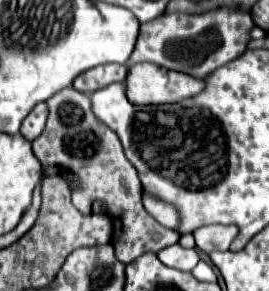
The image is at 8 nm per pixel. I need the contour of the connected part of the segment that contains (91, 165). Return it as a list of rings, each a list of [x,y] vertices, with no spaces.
[[[65,88],[61,92],[57,92],[55,96],[51,96],[47,100],[49,104],[49,118],[47,118],[47,126],[41,132],[41,136],[33,142],[33,152],[35,156],[41,160],[43,164],[43,176],[45,178],[45,166],[63,166],[69,168],[71,172],[75,172],[79,176],[79,188],[75,189],[71,195],[72,204],[76,206],[81,213],[90,212],[91,202],[93,200],[103,200],[107,204],[107,216],[113,222],[113,238],[111,244],[115,248],[115,256],[119,262],[129,264],[135,258],[139,258],[143,252],[159,252],[167,246],[177,244],[179,234],[171,228],[161,226],[151,214],[147,214],[147,210],[141,204],[141,182],[137,176],[137,170],[133,168],[133,164],[129,164],[129,160],[123,154],[121,142],[115,136],[115,132],[111,128],[107,128],[107,124],[103,124],[91,110],[91,100],[87,94],[77,92],[75,88]]]

